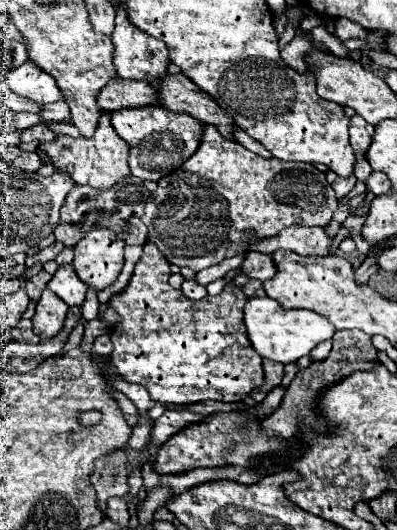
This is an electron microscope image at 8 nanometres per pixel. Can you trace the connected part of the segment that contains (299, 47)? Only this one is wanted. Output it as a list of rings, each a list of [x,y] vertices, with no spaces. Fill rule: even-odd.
[[[306,32],[304,36],[294,36],[294,40],[280,52],[280,58],[290,66],[294,68],[298,74],[304,74],[308,70],[306,62],[302,62],[306,50],[312,48],[312,36]]]

